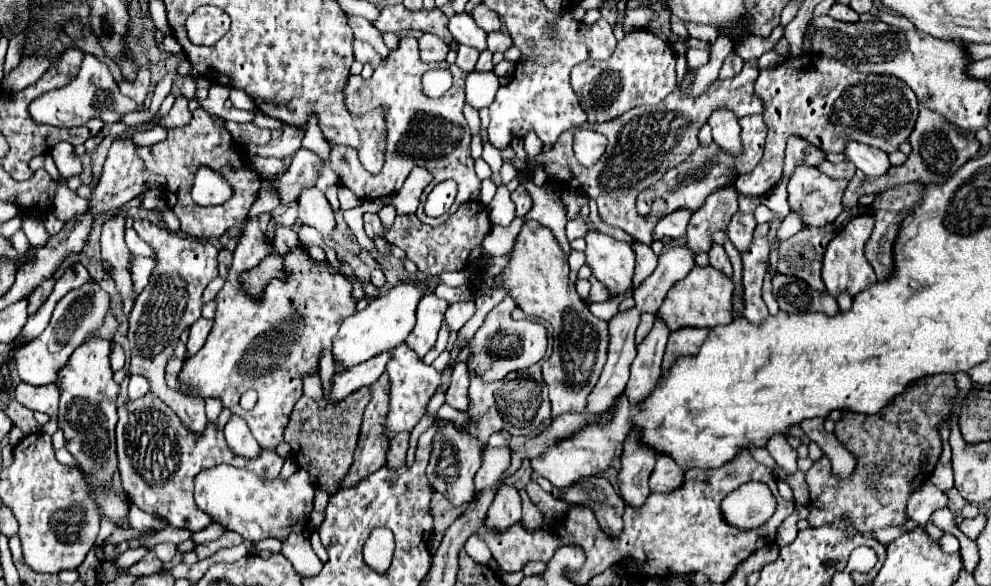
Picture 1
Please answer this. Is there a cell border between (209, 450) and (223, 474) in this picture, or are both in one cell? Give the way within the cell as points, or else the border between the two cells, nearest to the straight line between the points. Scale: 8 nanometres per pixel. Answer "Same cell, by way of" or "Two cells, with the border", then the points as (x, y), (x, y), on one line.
Two cells, with the border (197, 504), (194, 499), (194, 479), (203, 470), (208, 470), (225, 463), (237, 468), (246, 468), (263, 478)

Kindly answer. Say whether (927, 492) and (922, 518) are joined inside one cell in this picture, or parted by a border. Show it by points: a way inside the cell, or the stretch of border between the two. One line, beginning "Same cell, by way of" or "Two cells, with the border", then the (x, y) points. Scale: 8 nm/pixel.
Same cell, by way of (924, 505)

